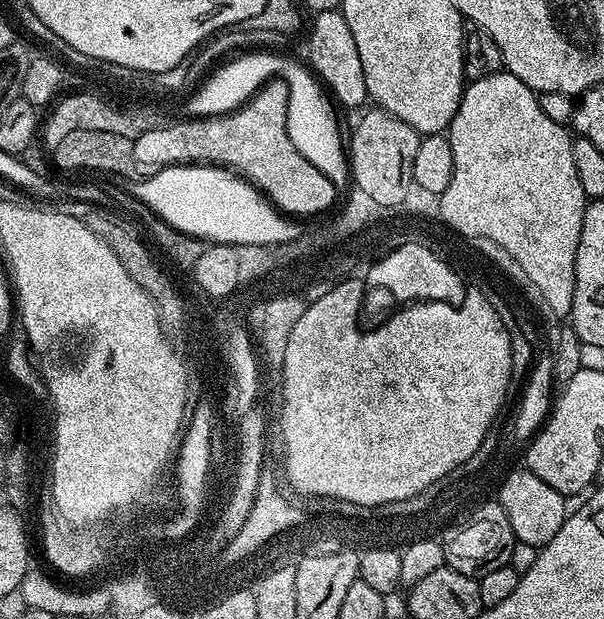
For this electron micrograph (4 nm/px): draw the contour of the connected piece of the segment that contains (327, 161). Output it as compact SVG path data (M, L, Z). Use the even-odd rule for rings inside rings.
M248 53L245 57L238 56L225 60L219 66L221 69L201 84L200 97L196 97L192 105L188 105L188 109L192 109L192 119L199 119L205 115L219 117L230 113L245 104L265 83L273 79L282 80L288 84L290 143L294 143L300 154L310 159L310 163L314 163L314 167L318 167L318 171L322 171L322 175L326 175L330 183L337 187L349 184L350 157L346 152L346 141L345 138L344 141L340 138L340 125L336 122L335 111L332 110L334 101L323 84L303 64L300 66L296 61L287 61L276 53Z

